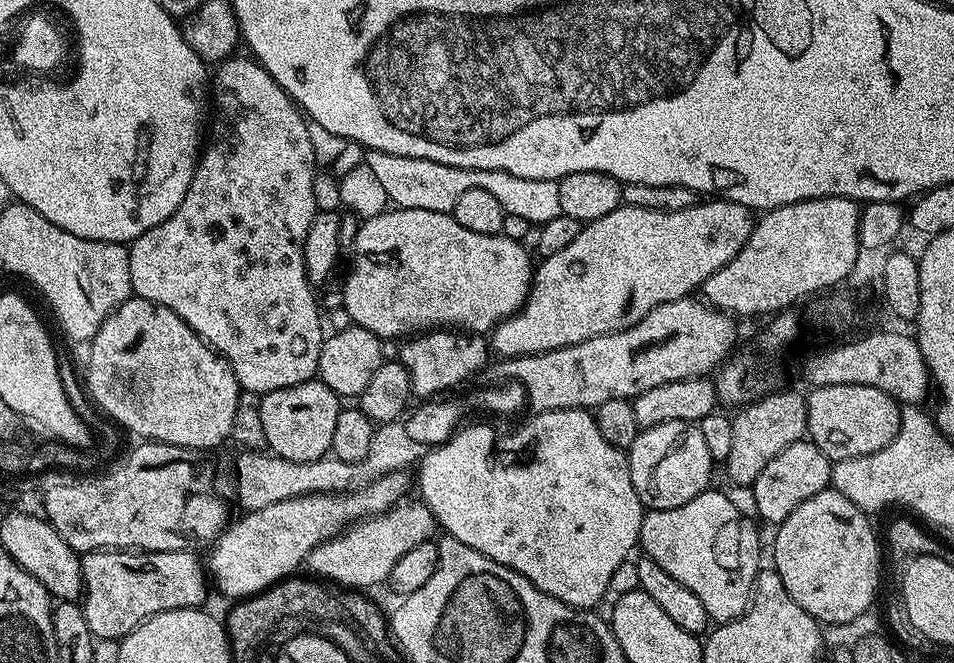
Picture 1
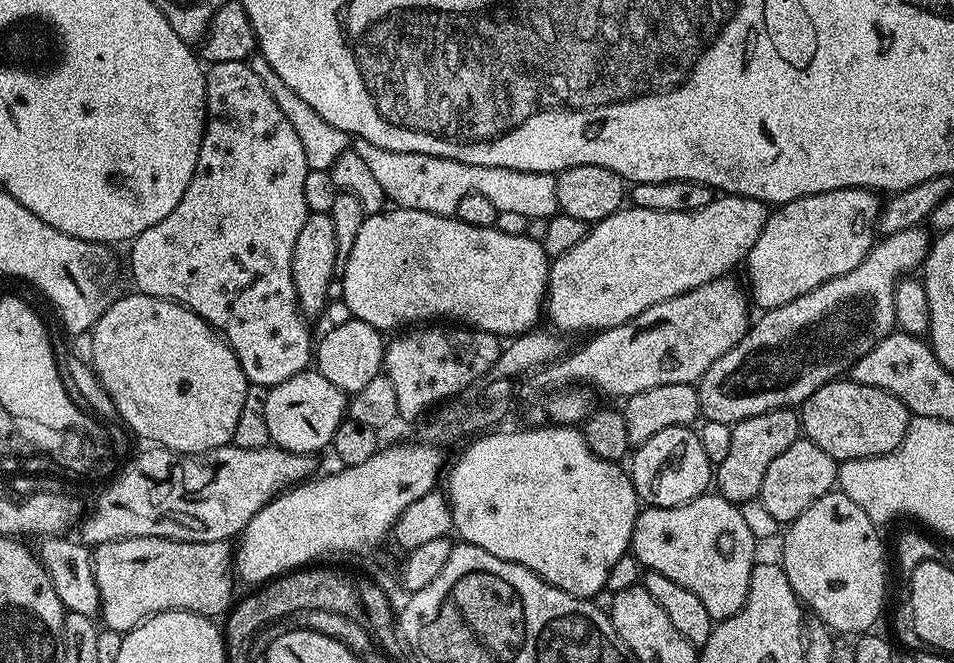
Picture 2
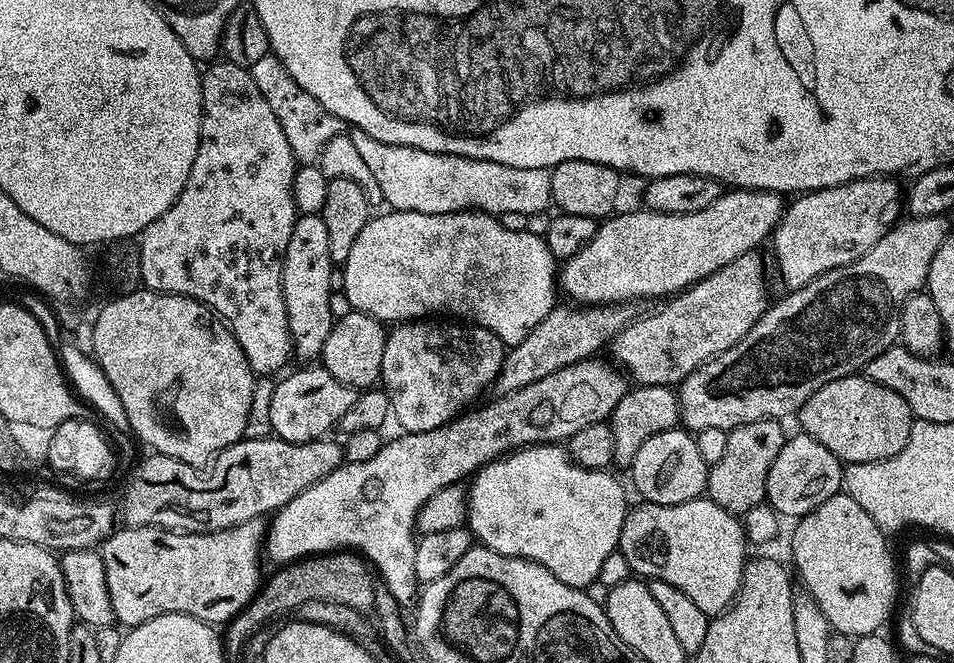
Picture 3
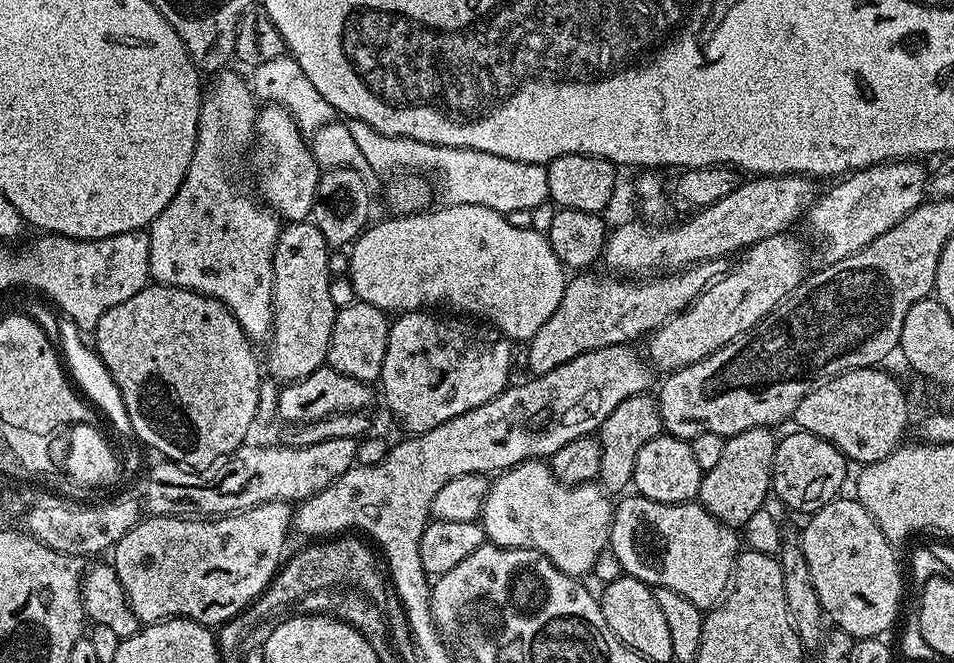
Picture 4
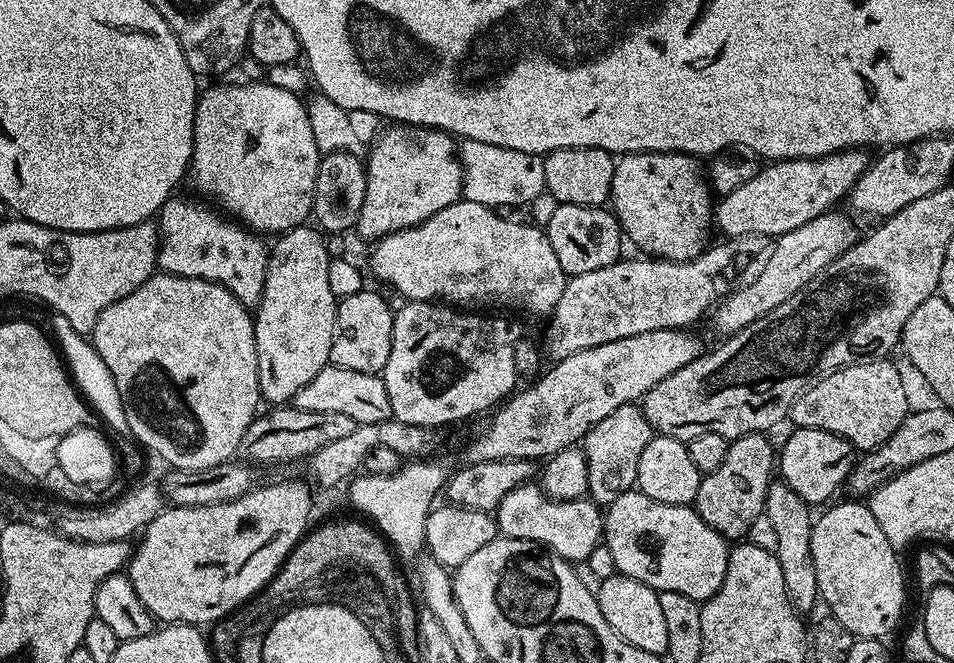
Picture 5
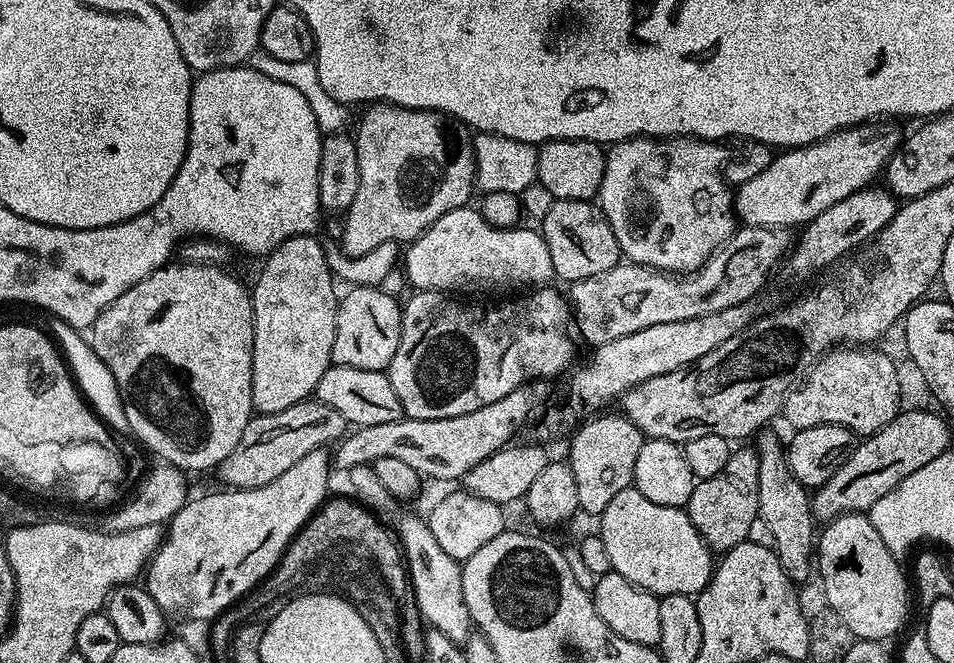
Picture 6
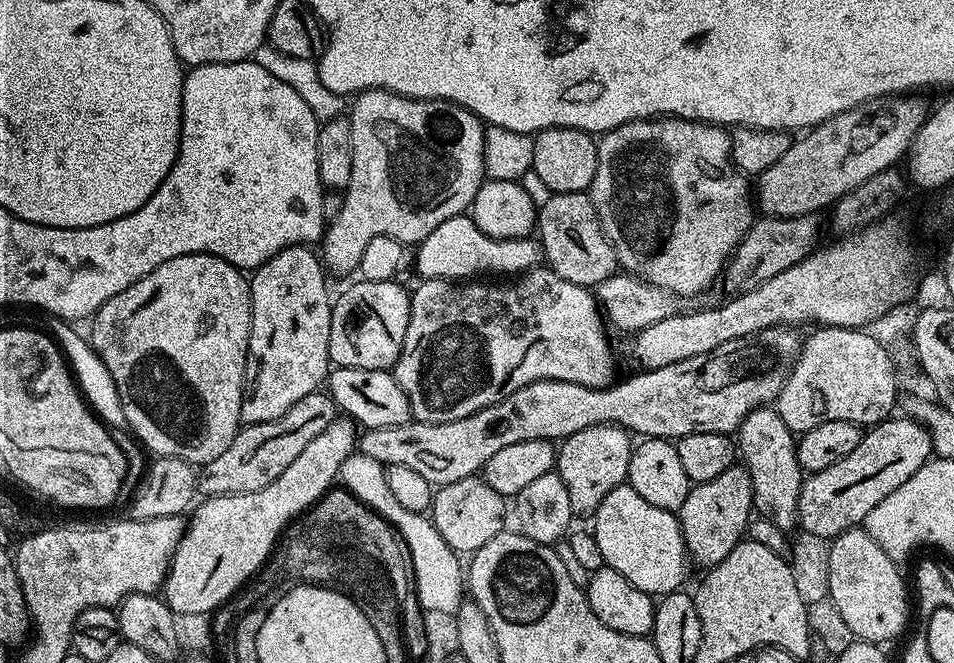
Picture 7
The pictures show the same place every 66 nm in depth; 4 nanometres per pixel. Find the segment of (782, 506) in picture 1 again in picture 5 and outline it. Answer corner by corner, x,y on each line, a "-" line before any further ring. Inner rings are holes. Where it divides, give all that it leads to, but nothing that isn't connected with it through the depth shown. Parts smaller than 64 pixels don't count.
809,428
791,429
788,441
778,448
778,476
790,490
810,506
824,506
833,499
832,495
845,487
849,472
854,467
854,449
846,438
836,432
810,430

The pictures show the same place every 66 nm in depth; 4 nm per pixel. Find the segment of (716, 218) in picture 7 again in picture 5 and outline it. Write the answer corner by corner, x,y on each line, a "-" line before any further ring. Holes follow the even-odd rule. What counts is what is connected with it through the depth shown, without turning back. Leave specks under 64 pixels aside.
630,152
616,160
612,178
610,208
623,235
648,258
662,260
693,260
704,251
708,240
708,227
714,224
714,193
708,187
705,173
697,157
684,152

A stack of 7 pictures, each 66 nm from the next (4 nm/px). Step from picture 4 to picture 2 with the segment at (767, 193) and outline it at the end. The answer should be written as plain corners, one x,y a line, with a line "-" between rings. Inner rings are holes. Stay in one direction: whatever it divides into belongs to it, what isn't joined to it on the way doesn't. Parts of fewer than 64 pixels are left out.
727,194
717,195
706,206
689,212
621,207
619,212
591,225
586,238
582,238
582,242
578,242
574,250
566,250
566,254
551,261
546,297
546,316
552,319
551,327
560,334
595,334
603,329
631,322
638,314
650,310
650,306
666,302
666,298
674,298
706,282
729,275
733,271
731,268
739,260
741,263
754,242
758,242
758,234
762,234
769,215
769,205
763,204
761,200

